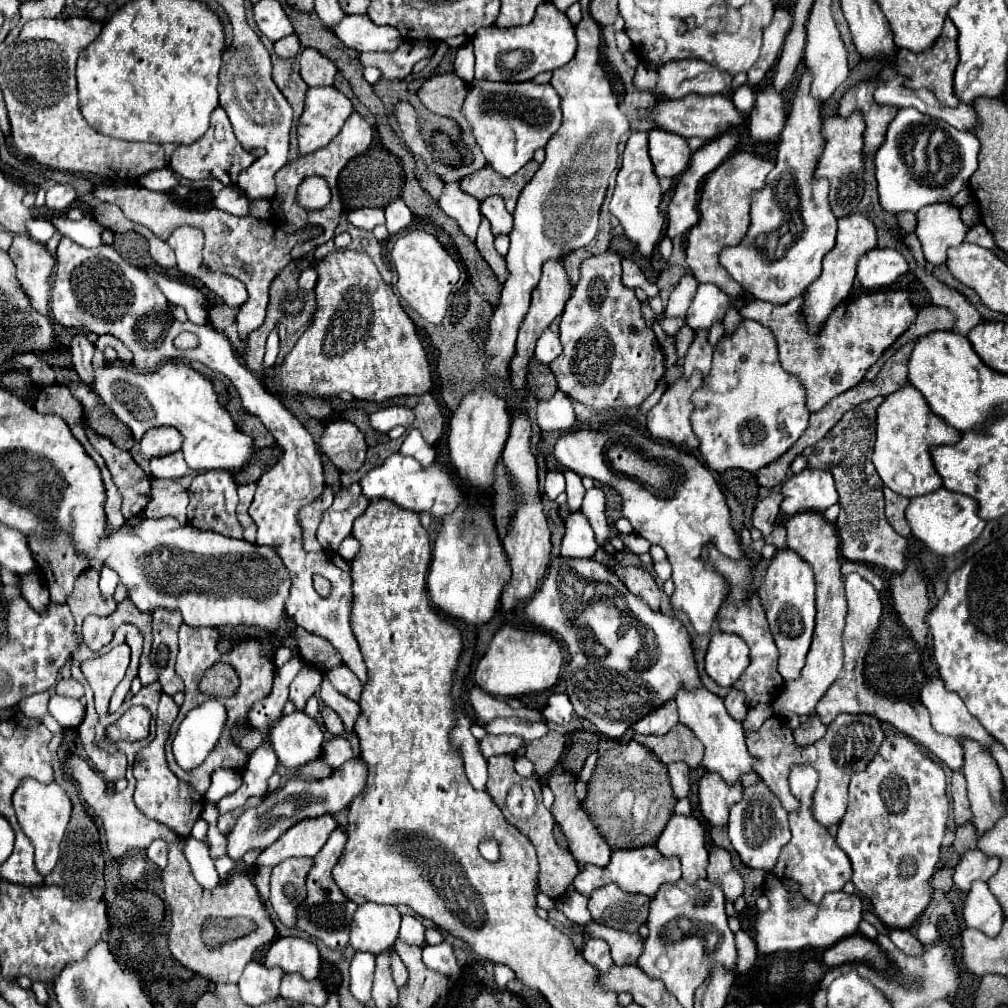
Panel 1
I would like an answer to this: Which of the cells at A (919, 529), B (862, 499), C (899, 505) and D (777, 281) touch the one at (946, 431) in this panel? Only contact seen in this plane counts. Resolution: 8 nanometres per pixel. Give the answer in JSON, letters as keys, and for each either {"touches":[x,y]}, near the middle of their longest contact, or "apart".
{"A":{"touches":[926,493]},"B":{"touches":[874,445]},"C":{"touches":[897,493]},"D":"apart"}

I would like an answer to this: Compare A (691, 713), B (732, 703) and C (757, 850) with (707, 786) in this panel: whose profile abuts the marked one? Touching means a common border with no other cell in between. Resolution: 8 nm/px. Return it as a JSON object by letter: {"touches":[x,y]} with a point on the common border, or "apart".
{"A":{"touches":[722,778]},"B":"apart","C":{"touches":[732,805]}}

